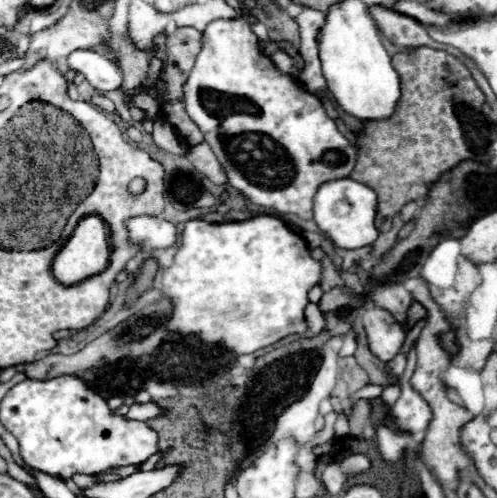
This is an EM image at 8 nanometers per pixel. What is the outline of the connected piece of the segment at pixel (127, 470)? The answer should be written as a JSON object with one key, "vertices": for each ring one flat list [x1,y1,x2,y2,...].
{"vertices":[[125,466,125,468,117,468,117,470,111,470,107,474,99,474,95,478,99,480,119,480,119,478,127,478,131,474,135,474,139,470,139,466]]}

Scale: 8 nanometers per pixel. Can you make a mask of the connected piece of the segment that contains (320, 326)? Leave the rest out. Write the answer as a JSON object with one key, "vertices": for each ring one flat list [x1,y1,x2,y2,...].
{"vertices":[[309,304,309,306,307,306,305,318,307,318,309,330,311,330,313,334,321,334,321,332,325,330,325,316,323,316,323,312,319,310,317,304]]}

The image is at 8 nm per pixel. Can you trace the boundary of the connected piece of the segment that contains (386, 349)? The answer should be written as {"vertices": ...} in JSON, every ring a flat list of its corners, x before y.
{"vertices":[[379,306,365,310,363,324,365,324,365,332,367,332,373,354,389,362,399,352,401,344,405,342,407,332,403,330,403,326,399,326,395,318]]}

